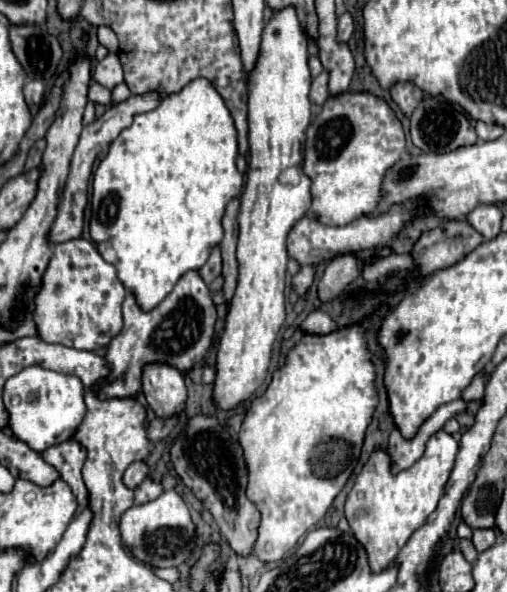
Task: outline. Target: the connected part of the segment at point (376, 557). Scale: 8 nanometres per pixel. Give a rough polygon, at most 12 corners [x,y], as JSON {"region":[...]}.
{"region":[[428,439],[392,473],[376,449],[348,493],[346,519],[374,573],[434,511],[456,439]]}

